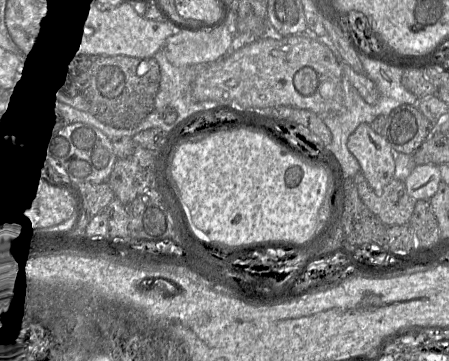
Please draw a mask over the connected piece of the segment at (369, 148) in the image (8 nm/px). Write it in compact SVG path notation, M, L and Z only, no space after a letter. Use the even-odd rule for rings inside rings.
M362 123L347 143L360 164L361 172L377 195L396 177L396 154L386 138L377 134L370 124Z

